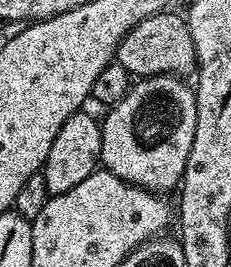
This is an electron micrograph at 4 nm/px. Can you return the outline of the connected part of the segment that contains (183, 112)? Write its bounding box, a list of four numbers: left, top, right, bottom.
[99,74,197,192]

